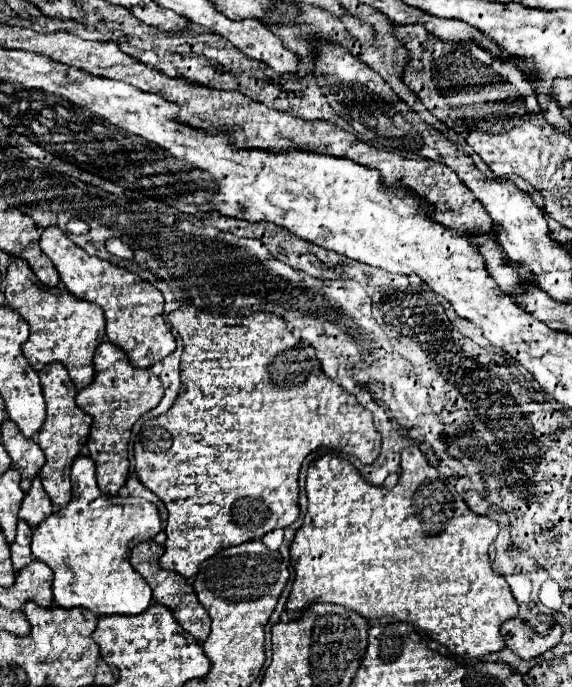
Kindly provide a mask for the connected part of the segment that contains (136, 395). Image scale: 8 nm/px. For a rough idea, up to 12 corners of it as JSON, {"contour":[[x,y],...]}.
{"contour":[[102,342],[94,382],[76,404],[94,422],[88,454],[98,488],[128,478],[134,422],[156,408],[162,382]]}

